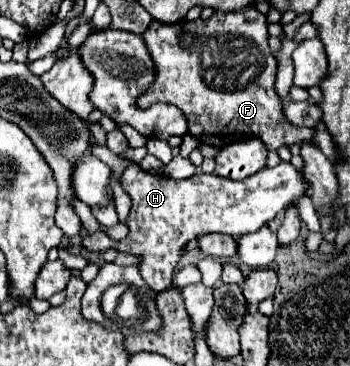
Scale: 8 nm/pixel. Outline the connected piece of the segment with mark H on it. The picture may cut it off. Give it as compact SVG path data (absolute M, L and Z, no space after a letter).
M280 162L276 168L258 170L244 180L230 180L216 174L194 174L184 180L172 180L162 174L144 172L138 164L132 164L122 172L120 184L132 200L130 216L124 222L130 228L128 238L112 242L106 232L100 230L84 238L80 246L90 252L116 248L118 252L138 256L142 280L154 292L162 292L172 286L174 268L178 266L178 260L190 240L212 232L230 234L234 238L256 232L308 190L308 182L302 172L290 162Z

